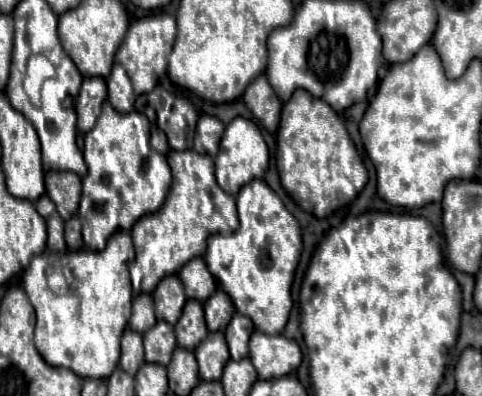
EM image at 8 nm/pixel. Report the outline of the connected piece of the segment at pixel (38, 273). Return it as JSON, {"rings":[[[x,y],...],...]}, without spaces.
{"rings":[[[118,231],[108,239],[106,249],[80,249],[70,253],[72,285],[66,295],[56,295],[46,282],[44,255],[30,261],[24,271],[24,289],[34,305],[35,346],[44,361],[52,367],[68,367],[78,377],[108,379],[120,359],[120,337],[128,325],[132,311],[132,283],[128,261],[134,259],[130,233]]]}

